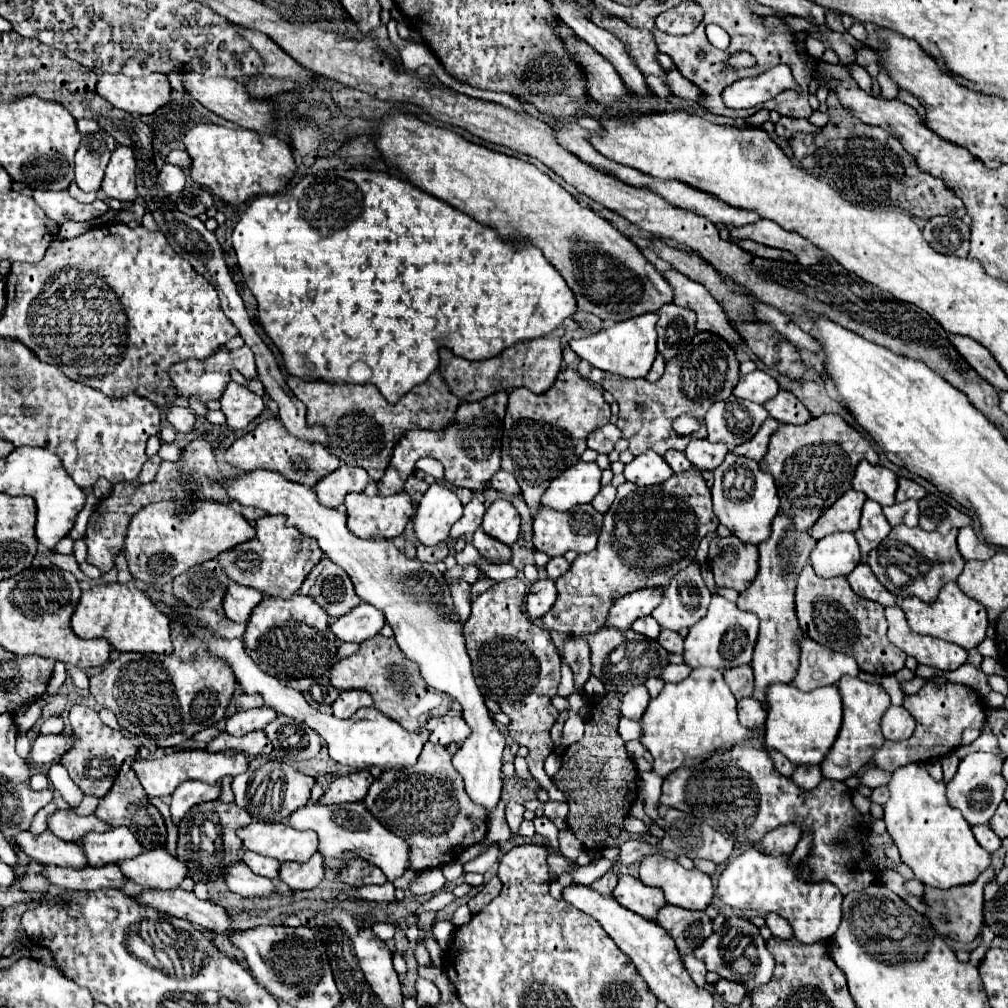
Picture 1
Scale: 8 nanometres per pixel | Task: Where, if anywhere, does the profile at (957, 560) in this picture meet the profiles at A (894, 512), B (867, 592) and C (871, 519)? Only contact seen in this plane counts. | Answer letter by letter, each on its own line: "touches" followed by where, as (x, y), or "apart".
A: touches (905, 524)
B: touches (881, 583)
C: touches (877, 545)

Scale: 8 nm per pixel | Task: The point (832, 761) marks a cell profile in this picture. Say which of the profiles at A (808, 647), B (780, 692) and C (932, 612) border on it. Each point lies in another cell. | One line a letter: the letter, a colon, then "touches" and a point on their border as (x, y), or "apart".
A: touches (846, 674)
B: touches (840, 724)
C: apart

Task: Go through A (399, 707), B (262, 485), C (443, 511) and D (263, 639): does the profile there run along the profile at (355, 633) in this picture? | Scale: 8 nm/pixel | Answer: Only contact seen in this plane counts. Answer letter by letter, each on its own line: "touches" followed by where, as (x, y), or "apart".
A: touches (370, 638)
B: touches (376, 608)
C: apart
D: touches (332, 632)

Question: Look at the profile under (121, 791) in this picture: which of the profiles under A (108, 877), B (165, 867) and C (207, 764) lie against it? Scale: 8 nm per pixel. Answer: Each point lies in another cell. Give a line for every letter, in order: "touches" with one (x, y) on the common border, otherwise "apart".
A: apart
B: touches (154, 847)
C: touches (138, 779)

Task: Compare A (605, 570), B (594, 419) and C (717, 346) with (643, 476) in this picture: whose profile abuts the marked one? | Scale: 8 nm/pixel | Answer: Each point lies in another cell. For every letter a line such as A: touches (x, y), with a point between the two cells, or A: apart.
A: touches (649, 485)
B: apart
C: touches (651, 449)

